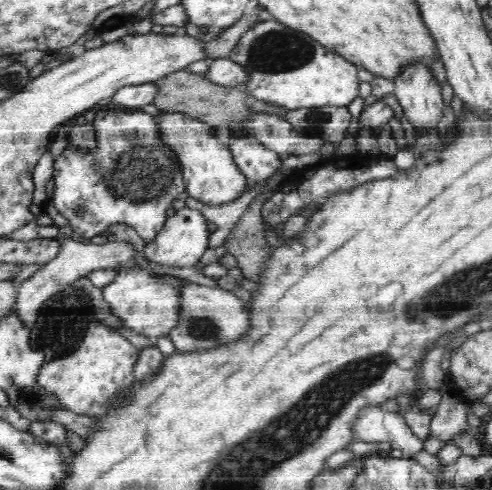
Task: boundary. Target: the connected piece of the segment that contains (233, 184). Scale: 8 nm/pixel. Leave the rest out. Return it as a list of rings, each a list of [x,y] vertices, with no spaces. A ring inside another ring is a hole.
[[[162,111],[159,116],[162,141],[178,153],[184,182],[187,182],[185,196],[204,204],[218,206],[236,200],[247,188],[248,178],[236,166],[230,149],[218,143],[212,126],[182,113]]]

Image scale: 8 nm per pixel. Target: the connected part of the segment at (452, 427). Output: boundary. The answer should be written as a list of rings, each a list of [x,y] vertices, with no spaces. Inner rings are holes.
[[[447,385],[439,388],[442,402],[436,406],[438,410],[431,418],[430,434],[440,440],[448,441],[452,436],[462,436],[468,432],[470,426],[466,421],[467,406],[448,394]]]

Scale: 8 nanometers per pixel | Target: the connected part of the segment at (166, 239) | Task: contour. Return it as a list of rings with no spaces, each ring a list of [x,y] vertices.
[[[183,207],[176,211],[173,216],[169,216],[160,232],[152,239],[147,240],[146,246],[141,253],[149,262],[155,262],[169,267],[194,267],[199,266],[199,261],[208,250],[210,242],[208,221],[200,211],[189,207]]]

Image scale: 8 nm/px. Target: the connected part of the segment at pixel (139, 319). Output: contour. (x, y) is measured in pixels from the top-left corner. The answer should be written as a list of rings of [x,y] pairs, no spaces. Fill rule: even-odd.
[[[140,268],[134,271],[120,269],[111,284],[102,288],[104,301],[110,304],[112,314],[118,316],[124,327],[146,337],[157,340],[169,336],[178,324],[181,298],[178,295],[178,279],[155,276]]]

